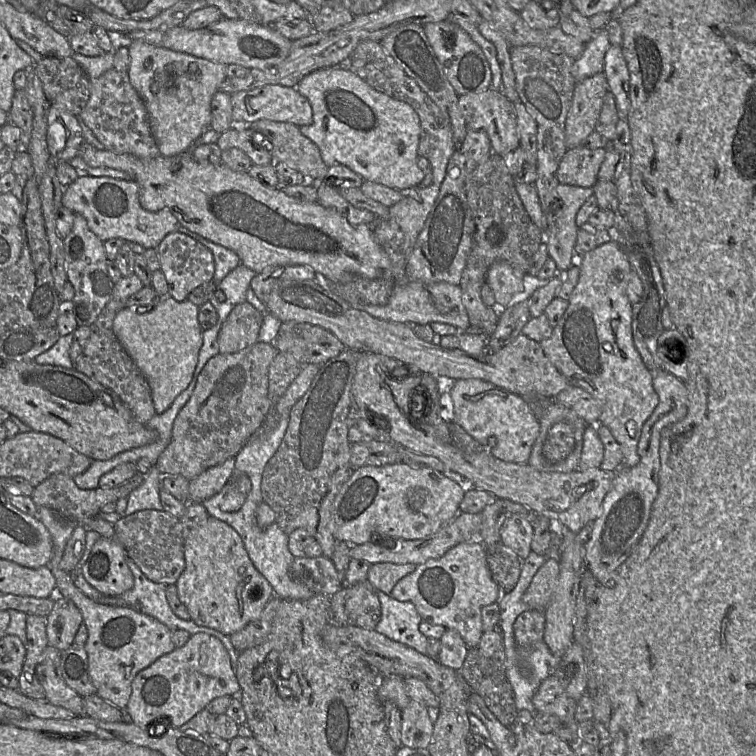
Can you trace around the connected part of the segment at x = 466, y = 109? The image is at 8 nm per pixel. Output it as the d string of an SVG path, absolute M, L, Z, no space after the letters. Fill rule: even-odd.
M490 88L459 96L458 106L468 129L487 133L494 153L503 156L520 147L514 104L500 90Z

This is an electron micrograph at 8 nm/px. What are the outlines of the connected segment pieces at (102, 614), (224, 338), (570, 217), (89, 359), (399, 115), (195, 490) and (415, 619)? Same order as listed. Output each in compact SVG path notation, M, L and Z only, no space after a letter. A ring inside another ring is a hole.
M47 507L38 508L38 518L48 529L53 541L49 566L56 579L56 594L74 602L81 611L83 623L88 630L85 649L88 654L90 678L97 688L97 694L125 711L135 676L175 649L172 631L156 618L134 608L98 603L82 593L73 583L73 574L60 568L65 547L78 523L60 517Z
M248 302L237 304L222 322L218 333L220 354L232 354L258 341L264 314Z
M559 183L556 192L558 200L551 205L546 217L544 242L547 243L549 257L557 265L558 273L565 273L577 264L574 247L579 227L576 216L581 206L593 195L593 189Z
M135 274L122 277L114 284L111 298L92 324L89 338L81 355L76 360L74 368L112 390L127 406L133 417L145 424L156 414L149 384L113 331L115 316L120 310L127 307L128 298L137 293L143 286L142 281Z
M339 65L309 73L297 84L296 89L309 100L313 111L313 123L300 126L300 132L317 145L328 167L346 165L364 181L398 191L411 191L421 184L425 174L417 164L420 118L408 103L375 90L351 69Z
M235 458L211 467L189 482L188 503L202 503L219 493L233 475Z
M377 591L377 596L381 605L381 618L375 631L427 655L428 638L419 630L422 618L415 605L398 601L381 591Z

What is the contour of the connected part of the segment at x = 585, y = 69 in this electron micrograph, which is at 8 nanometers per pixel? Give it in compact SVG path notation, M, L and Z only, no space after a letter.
M605 28L595 33L572 66L571 73L576 83L604 72L605 54L611 45Z

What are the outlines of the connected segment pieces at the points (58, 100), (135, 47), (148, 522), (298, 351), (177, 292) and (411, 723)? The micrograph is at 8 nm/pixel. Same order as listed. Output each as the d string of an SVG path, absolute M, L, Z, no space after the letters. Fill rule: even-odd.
M44 57L35 63L45 96L75 116L86 106L90 79L72 57Z
M141 40L133 41L128 50L128 77L145 104L150 129L160 155L178 156L187 151L210 127L211 100L227 78L227 65Z
M141 510L137 511L133 514L123 516L120 518L116 523L113 524L114 527L114 539L117 540L125 549L128 557L140 568L140 570L143 572L143 574L150 579L151 581L155 583L164 583L165 585L169 584L175 584L181 574L183 573L185 569L185 556L184 556L184 546L185 546L185 541L188 536L188 530L191 530L193 528L188 528L186 527L180 519L172 516L171 514L165 512L164 510Z
M307 322L282 323L274 345L279 352L291 354L301 364L317 365L346 349L332 332Z
M176 231L172 232L161 241L156 250L160 270L168 283L168 295L174 300L185 301L195 288L213 281L215 264L212 252L190 236Z
M411 700L408 706L401 711L401 717L402 745L409 748L427 749L434 730L427 707Z

